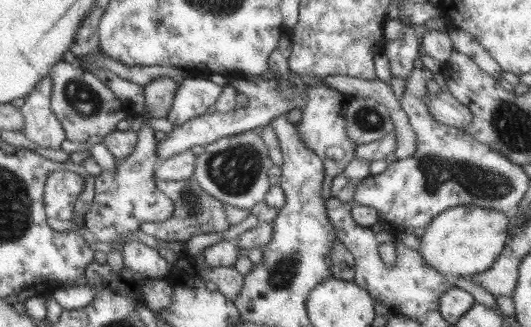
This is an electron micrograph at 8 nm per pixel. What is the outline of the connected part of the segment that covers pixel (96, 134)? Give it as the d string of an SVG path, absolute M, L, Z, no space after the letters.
M62 60L51 68L49 77L53 81L51 108L60 119L66 140L87 145L103 143L112 131L117 130L119 121L126 119L120 99L90 71Z

